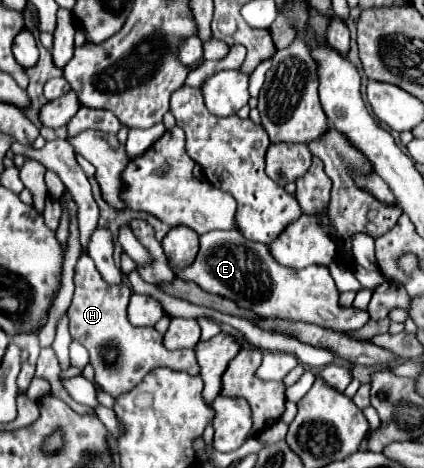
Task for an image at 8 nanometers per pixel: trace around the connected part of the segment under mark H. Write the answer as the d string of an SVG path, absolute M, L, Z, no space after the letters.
M81 254L75 266L75 294L67 310L71 338L81 342L91 356L91 366L95 368L95 380L101 388L117 398L119 394L131 392L143 378L157 366L167 366L173 370L199 376L199 364L195 358L195 348L189 350L167 350L163 348L163 336L155 328L133 326L127 318L127 302L131 298L131 288L127 284L107 284L91 262L89 254Z

